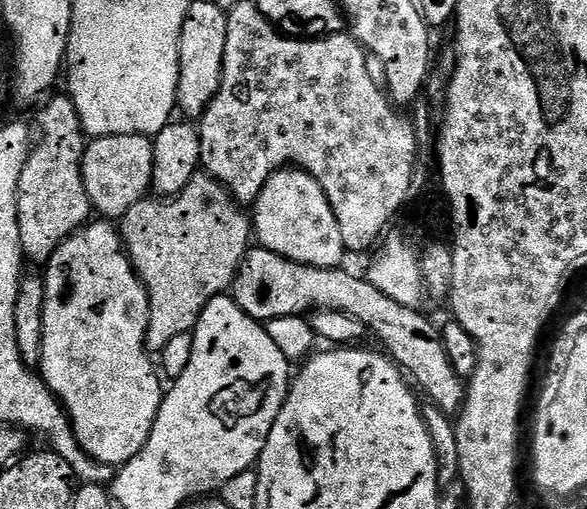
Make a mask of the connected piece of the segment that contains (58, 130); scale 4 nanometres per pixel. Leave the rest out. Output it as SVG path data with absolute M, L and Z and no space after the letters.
M64 93L55 95L36 115L35 130L40 130L44 136L35 140L22 169L22 177L18 177L18 233L29 264L48 264L58 245L67 241L94 215L92 202L90 197L86 197L86 185L82 181L82 157L86 146L84 127L71 98Z

